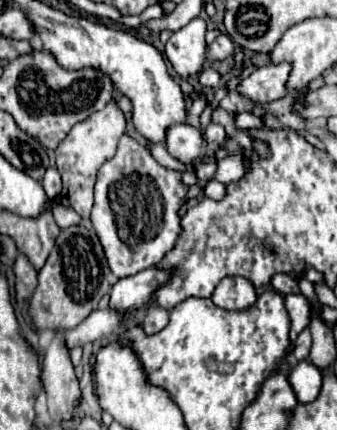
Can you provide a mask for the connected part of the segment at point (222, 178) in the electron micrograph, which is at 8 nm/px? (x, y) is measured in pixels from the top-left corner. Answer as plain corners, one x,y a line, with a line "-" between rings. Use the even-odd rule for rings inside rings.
232,145
228,149
228,155
217,162
217,170
214,176
216,181
220,183
228,183
228,181
236,181
244,175
244,157
242,157
242,147
240,145

